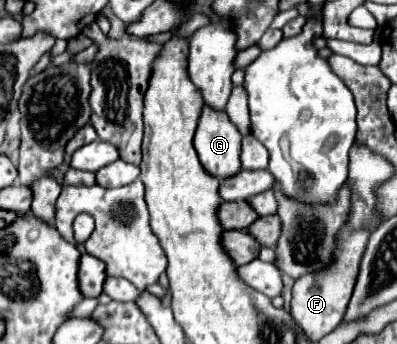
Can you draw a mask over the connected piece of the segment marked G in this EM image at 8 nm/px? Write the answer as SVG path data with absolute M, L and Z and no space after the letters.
M208 105L202 109L194 147L200 163L204 163L204 167L218 179L236 175L242 169L240 139L242 135L226 111L214 111Z

